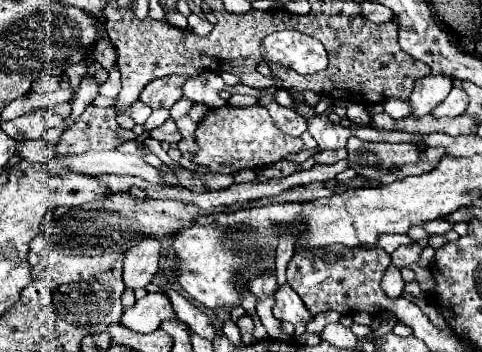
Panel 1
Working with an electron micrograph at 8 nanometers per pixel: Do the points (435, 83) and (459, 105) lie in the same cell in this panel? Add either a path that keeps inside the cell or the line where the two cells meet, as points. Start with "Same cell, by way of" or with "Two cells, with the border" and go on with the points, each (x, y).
Two cells, with the border (432, 113), (432, 110), (446, 99), (450, 90), (457, 83)

